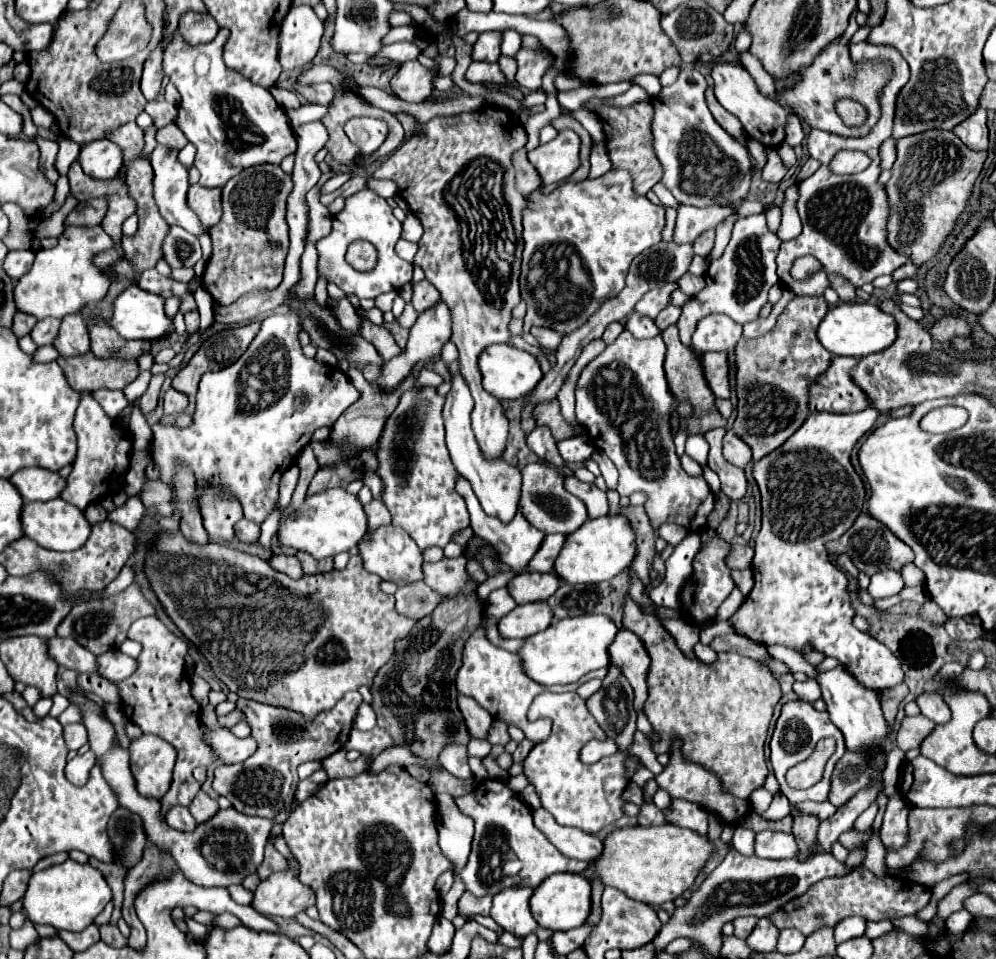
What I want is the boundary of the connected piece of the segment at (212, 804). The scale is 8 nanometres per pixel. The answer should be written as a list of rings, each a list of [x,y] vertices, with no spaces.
[[[200,790],[200,792],[196,794],[196,798],[192,800],[192,804],[188,806],[188,810],[190,810],[190,814],[194,816],[194,820],[196,820],[198,824],[204,824],[204,822],[208,822],[210,818],[214,818],[220,808],[218,808],[218,802],[216,802],[216,800],[212,800],[210,796],[206,796],[206,794]]]

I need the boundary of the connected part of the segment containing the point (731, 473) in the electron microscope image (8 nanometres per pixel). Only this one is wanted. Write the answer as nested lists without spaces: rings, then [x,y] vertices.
[[[714,428],[704,434],[706,442],[710,444],[710,456],[708,456],[708,466],[720,476],[722,482],[722,492],[730,500],[742,500],[746,494],[746,476],[742,468],[732,466],[726,462],[722,456],[722,438],[726,434],[726,428]]]

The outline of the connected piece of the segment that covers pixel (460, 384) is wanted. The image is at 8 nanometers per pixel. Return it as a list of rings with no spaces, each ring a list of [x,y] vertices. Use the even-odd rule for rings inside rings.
[[[454,360],[452,364],[448,364],[448,372],[450,372],[450,380],[452,380],[452,390],[446,396],[442,418],[444,418],[444,426],[446,426],[446,444],[448,444],[452,462],[456,466],[456,470],[472,484],[474,494],[478,496],[484,512],[500,518],[502,522],[508,522],[518,510],[522,474],[516,468],[508,466],[504,460],[488,462],[482,456],[482,452],[476,444],[476,438],[472,434],[472,428],[470,428],[470,412],[472,412],[472,406],[474,406],[474,398],[470,394],[468,382],[460,374],[460,360]]]

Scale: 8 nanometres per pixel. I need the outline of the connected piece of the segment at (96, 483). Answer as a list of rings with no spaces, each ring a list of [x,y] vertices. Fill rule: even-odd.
[[[88,392],[82,394],[80,406],[76,410],[74,418],[74,432],[78,436],[78,454],[72,464],[72,474],[66,478],[66,488],[60,492],[60,498],[78,506],[84,510],[90,502],[96,502],[114,494],[124,488],[124,476],[130,466],[130,454],[132,454],[132,440],[126,434],[126,438],[116,430],[116,424],[112,418],[104,414],[104,410]]]

